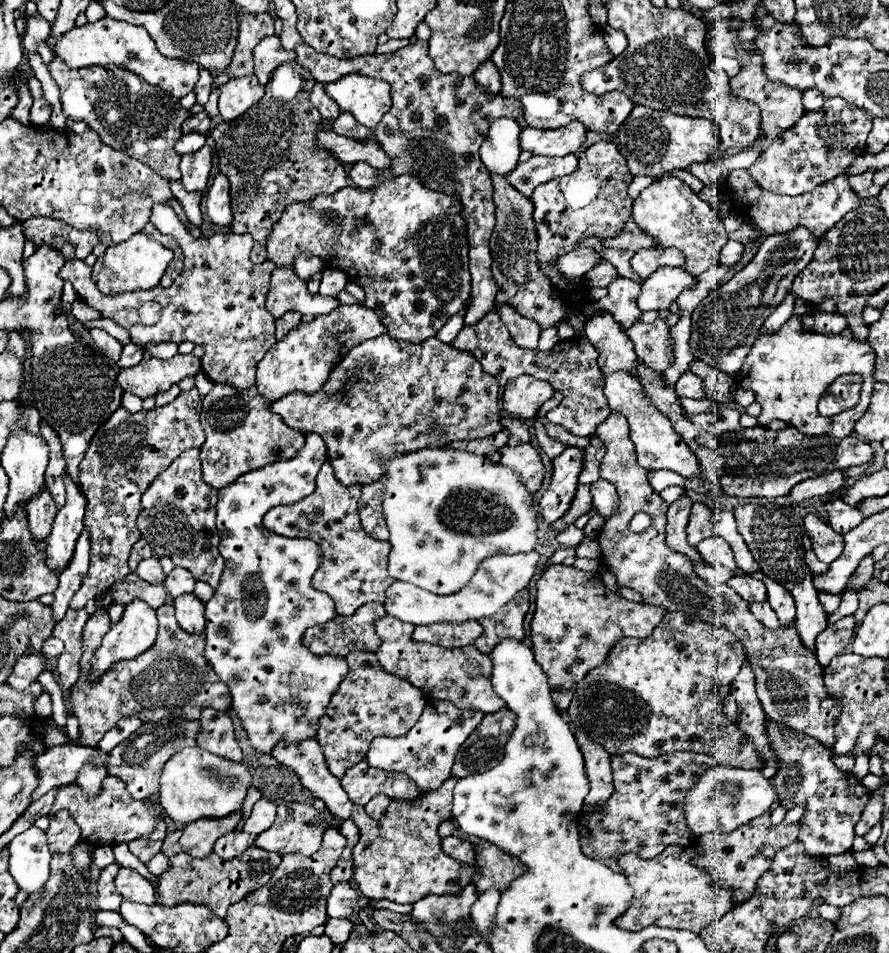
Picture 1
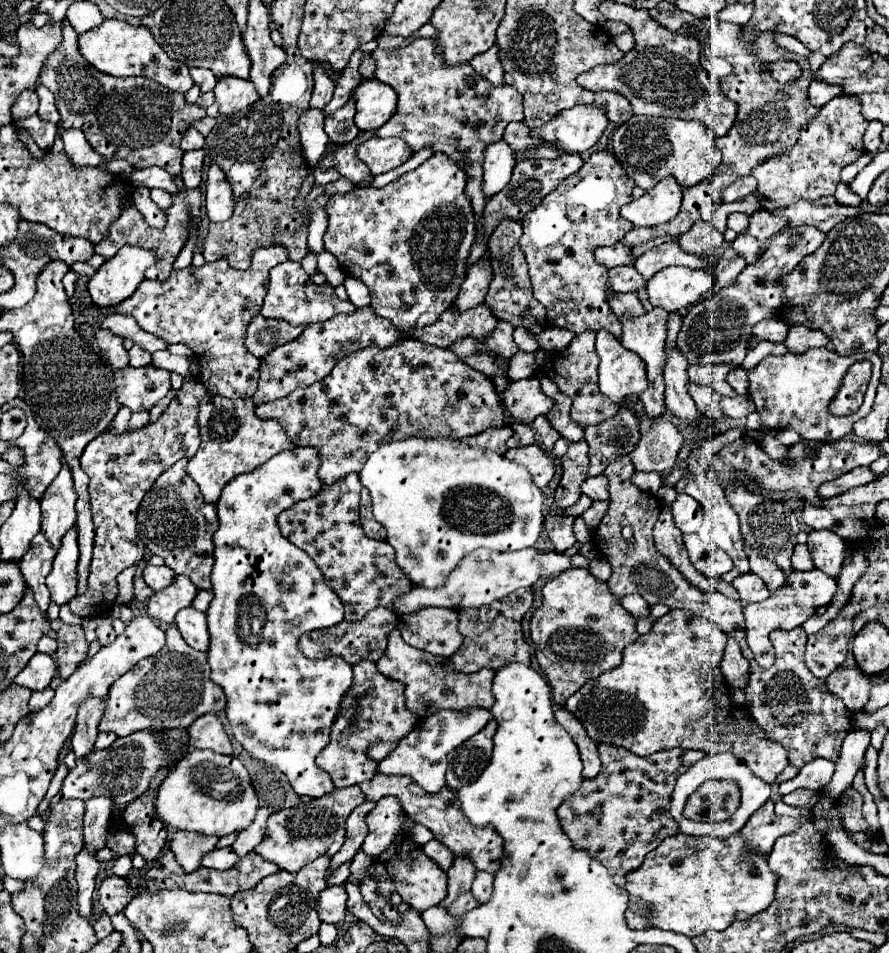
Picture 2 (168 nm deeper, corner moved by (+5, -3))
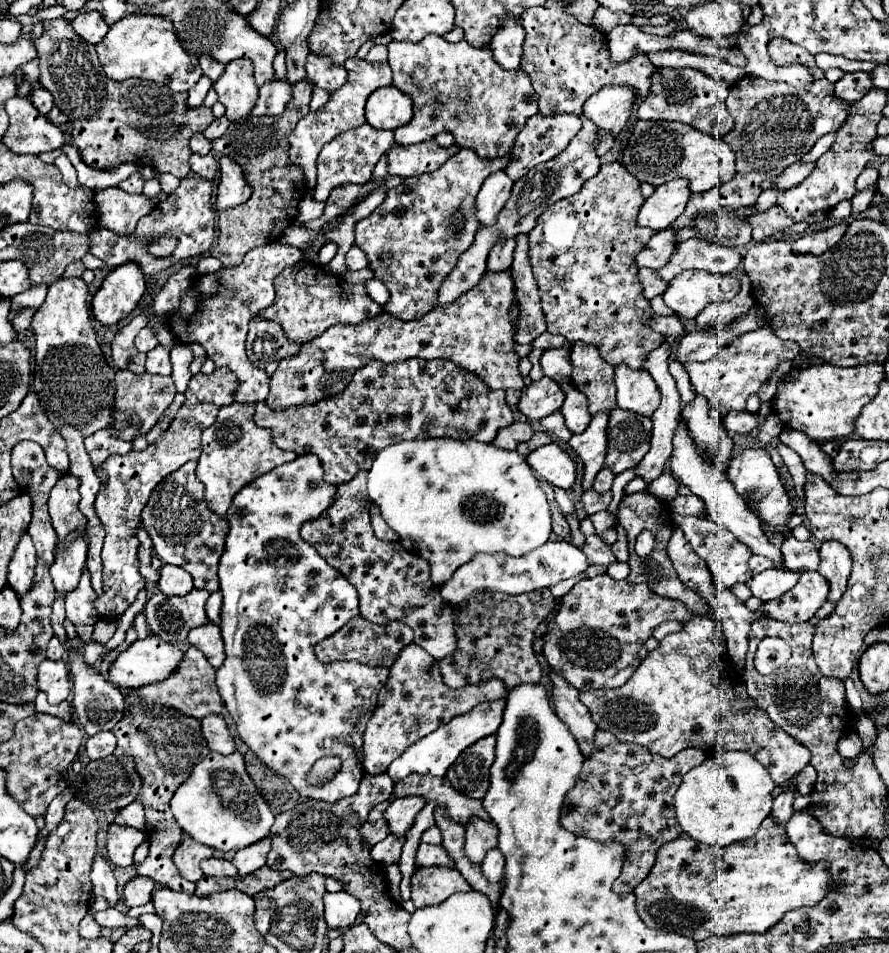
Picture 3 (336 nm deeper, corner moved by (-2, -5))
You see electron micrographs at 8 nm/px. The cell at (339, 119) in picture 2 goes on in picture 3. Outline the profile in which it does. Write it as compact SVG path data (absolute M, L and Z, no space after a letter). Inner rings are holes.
M355 56L345 62L345 68L347 68L347 82L339 90L335 90L335 94L329 94L329 100L323 108L319 108L317 112L309 112L305 118L301 118L289 136L289 160L303 168L307 186L311 190L317 183L317 158L323 146L331 142L337 134L361 126L365 122L365 102L369 94L381 86L393 84L389 62L367 62Z

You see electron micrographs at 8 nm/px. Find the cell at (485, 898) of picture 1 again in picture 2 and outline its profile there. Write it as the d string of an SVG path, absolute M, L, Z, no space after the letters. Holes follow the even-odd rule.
M476 872L476 878L472 882L472 896L476 896L476 900L480 900L480 904L486 904L492 896L492 882L494 876L486 874L486 872Z

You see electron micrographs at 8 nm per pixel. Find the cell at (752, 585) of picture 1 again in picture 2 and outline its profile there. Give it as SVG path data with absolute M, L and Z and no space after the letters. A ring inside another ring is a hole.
M752 572L738 576L738 578L732 582L732 586L736 588L736 592L738 592L738 596L740 596L740 602L742 602L744 606L746 606L746 604L752 604L752 602L762 602L762 600L766 600L766 598L770 596L766 584L764 584L756 574L752 574Z

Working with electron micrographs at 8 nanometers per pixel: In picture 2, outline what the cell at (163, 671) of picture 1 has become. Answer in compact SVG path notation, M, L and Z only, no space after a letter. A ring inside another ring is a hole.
M168 624L166 644L156 656L140 660L132 670L120 676L106 696L106 710L100 720L100 732L128 736L138 730L170 730L188 728L206 712L222 712L226 708L224 690L210 680L206 654L190 648L180 636L176 624Z

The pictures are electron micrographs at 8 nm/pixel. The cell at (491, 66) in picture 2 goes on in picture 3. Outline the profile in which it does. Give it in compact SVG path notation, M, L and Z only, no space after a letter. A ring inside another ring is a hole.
M509 14L507 18L503 18L495 38L491 38L491 50L495 54L495 60L505 70L519 68L523 54L523 40L525 40L525 30L519 22L519 16Z

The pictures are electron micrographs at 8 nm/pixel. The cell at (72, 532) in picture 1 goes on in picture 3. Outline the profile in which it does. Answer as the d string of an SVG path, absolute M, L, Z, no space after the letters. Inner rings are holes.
M83 570L79 586L73 592L69 592L65 598L67 618L77 628L77 638L83 642L83 646L95 642L93 640L93 626L101 620L99 612L93 608L95 598L97 598L97 594L91 586L91 578L89 578L87 570Z

